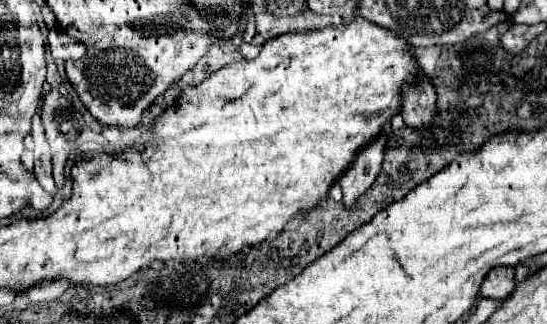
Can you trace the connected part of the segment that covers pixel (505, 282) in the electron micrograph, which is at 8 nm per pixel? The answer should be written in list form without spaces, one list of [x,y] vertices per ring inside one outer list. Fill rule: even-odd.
[[[495,272],[495,276],[489,282],[489,276],[485,278],[481,286],[481,298],[493,298],[493,300],[505,300],[515,288],[515,274],[513,272]],[[489,286],[493,286],[489,290]]]

